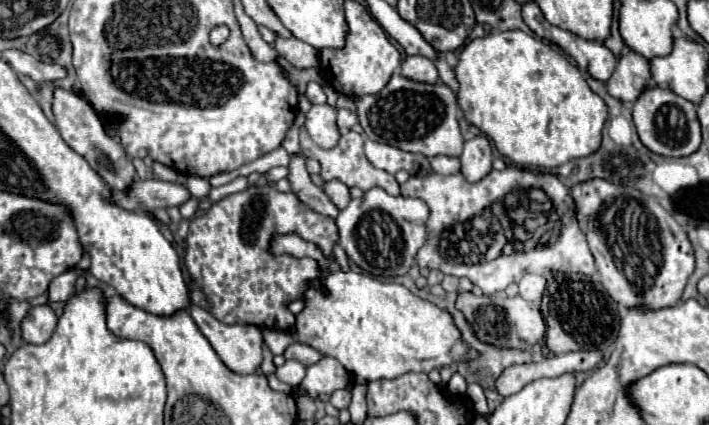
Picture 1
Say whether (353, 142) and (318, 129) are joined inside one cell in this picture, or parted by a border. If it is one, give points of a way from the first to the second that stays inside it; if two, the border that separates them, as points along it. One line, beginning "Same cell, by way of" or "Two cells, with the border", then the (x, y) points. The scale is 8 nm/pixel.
Two cells, with the border (304, 128), (309, 132), (311, 139), (321, 149), (326, 150), (332, 149), (339, 143), (342, 131)

